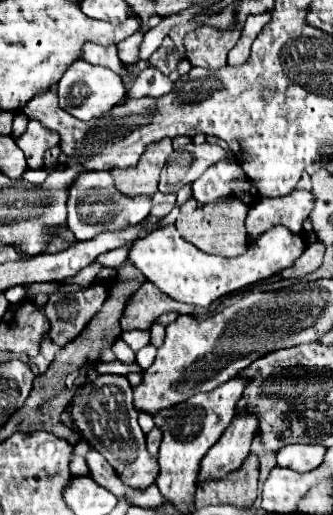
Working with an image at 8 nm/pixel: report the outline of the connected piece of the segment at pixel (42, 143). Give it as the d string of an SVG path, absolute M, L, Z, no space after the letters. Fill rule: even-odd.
M32 119L28 123L26 133L20 139L16 139L16 145L24 151L30 169L42 169L44 151L52 149L58 143L60 143L60 135L58 133L42 127L38 121L32 121Z

